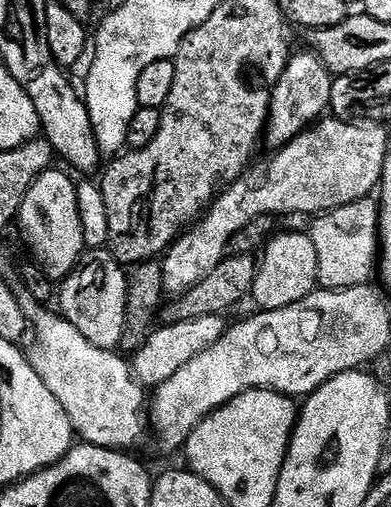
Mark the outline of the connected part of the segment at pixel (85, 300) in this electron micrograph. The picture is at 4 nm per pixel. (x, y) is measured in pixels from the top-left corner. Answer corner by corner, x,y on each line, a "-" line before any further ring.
91,249
80,259
75,270
62,280
57,291
58,310
64,319
85,337
85,341
97,345
97,349
114,351
125,333
127,312
127,271
124,264
112,257
110,250

